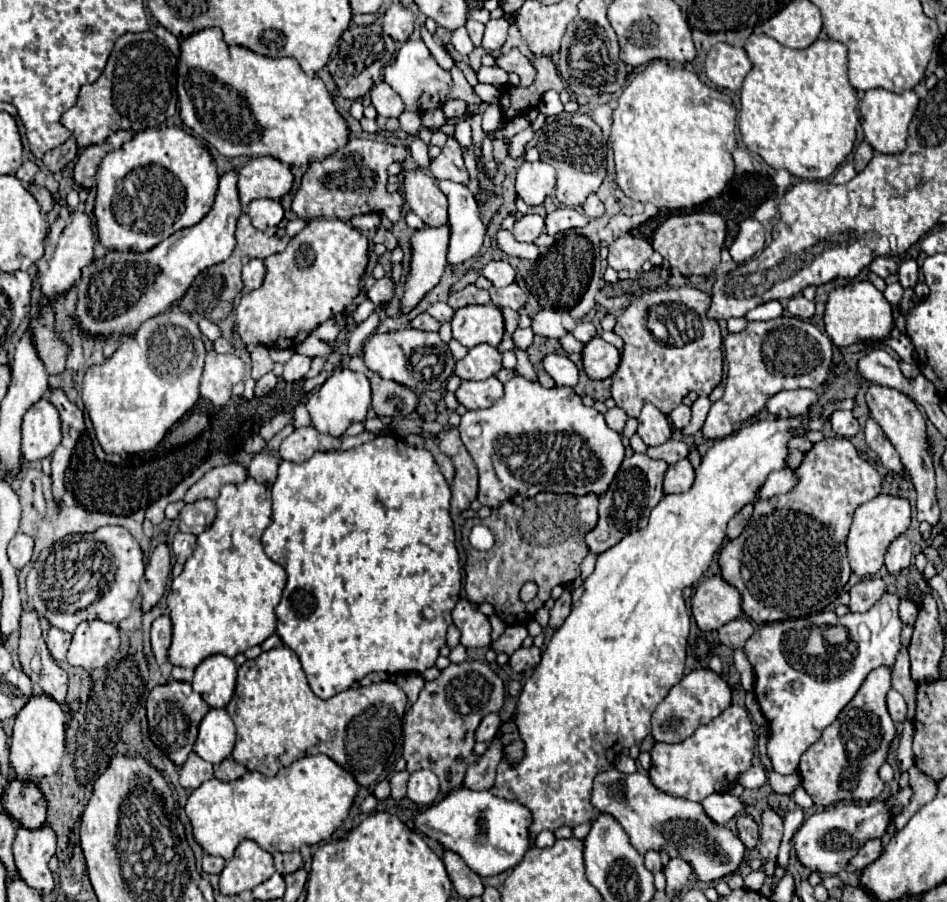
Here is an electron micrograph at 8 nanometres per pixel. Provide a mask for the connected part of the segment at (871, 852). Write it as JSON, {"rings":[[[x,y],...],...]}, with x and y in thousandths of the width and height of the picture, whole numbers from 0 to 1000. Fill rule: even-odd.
{"rings":[[[919,930],[919,932],[906,943],[906,948],[900,952],[898,959],[900,959],[904,966],[910,966],[914,959],[923,957],[923,955],[931,948],[931,943],[933,943],[931,930]]]}

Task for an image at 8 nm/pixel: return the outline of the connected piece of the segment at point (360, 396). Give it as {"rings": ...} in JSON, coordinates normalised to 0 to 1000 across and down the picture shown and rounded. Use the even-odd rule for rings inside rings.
{"rings":[[[367,407],[353,409],[353,414],[342,422],[342,427],[325,440],[323,453],[327,458],[329,471],[338,480],[359,484],[372,469],[386,465],[386,458],[391,453],[391,422],[386,416],[376,414]]]}

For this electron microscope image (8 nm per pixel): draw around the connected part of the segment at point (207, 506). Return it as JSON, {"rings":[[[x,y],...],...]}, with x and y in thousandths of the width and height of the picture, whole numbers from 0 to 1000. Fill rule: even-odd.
{"rings":[[[222,553],[207,555],[205,564],[215,571],[215,584],[222,584],[224,578],[226,578],[226,573],[228,573],[228,560],[226,560],[226,555],[222,555]]]}

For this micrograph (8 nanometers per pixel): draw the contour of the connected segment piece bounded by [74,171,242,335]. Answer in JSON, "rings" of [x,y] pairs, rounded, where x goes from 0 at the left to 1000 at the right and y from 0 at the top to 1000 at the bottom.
{"rings":[[[249,190],[237,192],[222,236],[211,247],[194,256],[186,256],[163,276],[152,280],[114,278],[112,285],[97,289],[87,300],[87,309],[80,314],[82,336],[78,351],[87,367],[99,371],[139,371],[154,354],[182,340],[211,300],[241,287],[249,274],[247,254],[256,238],[249,201]]]}

